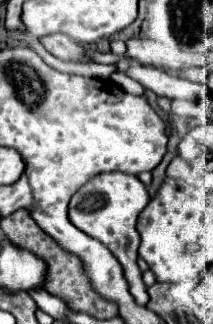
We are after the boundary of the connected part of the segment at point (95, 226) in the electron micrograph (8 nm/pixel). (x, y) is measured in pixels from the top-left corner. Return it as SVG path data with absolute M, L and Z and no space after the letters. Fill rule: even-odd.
M106 172L106 174L98 174L96 178L92 178L88 184L84 184L70 200L70 222L86 232L88 236L100 240L110 252L114 252L114 256L118 258L118 262L124 268L124 276L128 280L130 286L130 294L134 296L136 304L146 306L150 296L146 292L146 284L142 280L142 272L136 264L138 260L138 246L140 246L140 236L136 232L136 218L140 214L140 210L148 204L150 196L144 188L144 184L130 174L122 174L122 172Z

